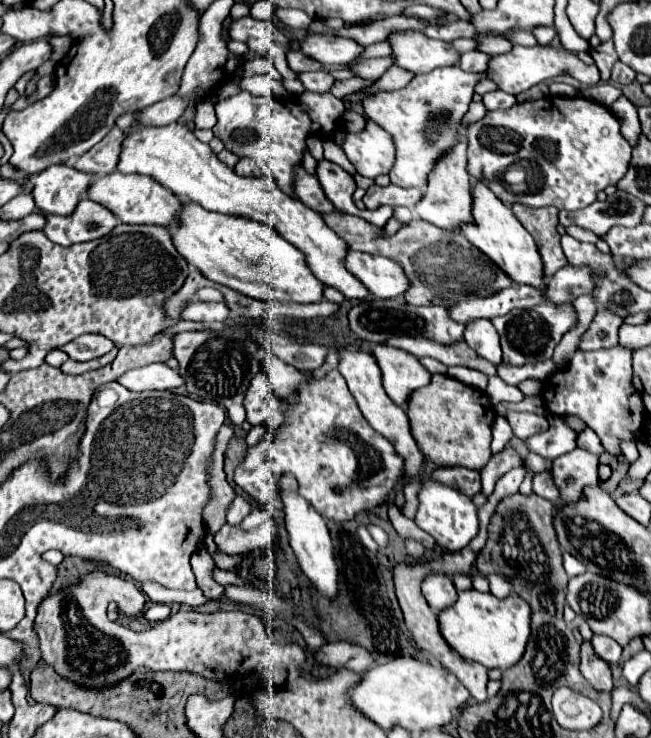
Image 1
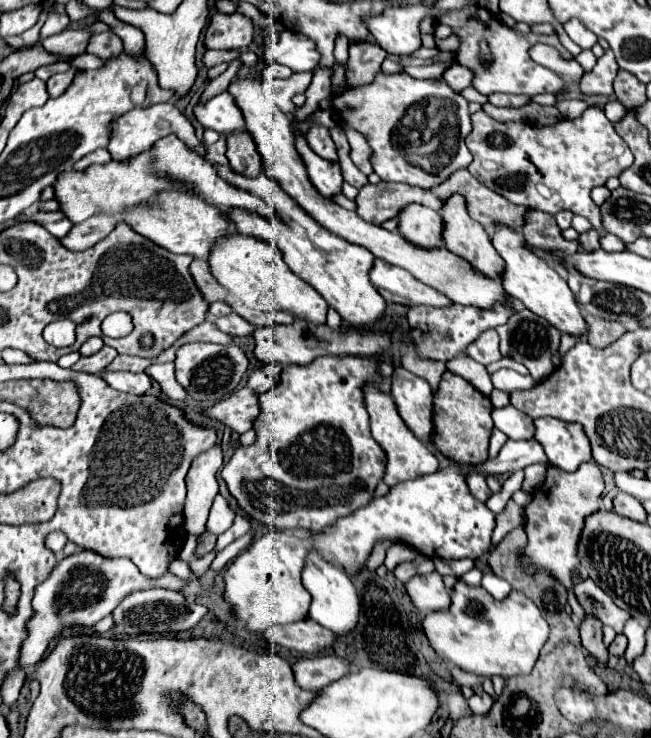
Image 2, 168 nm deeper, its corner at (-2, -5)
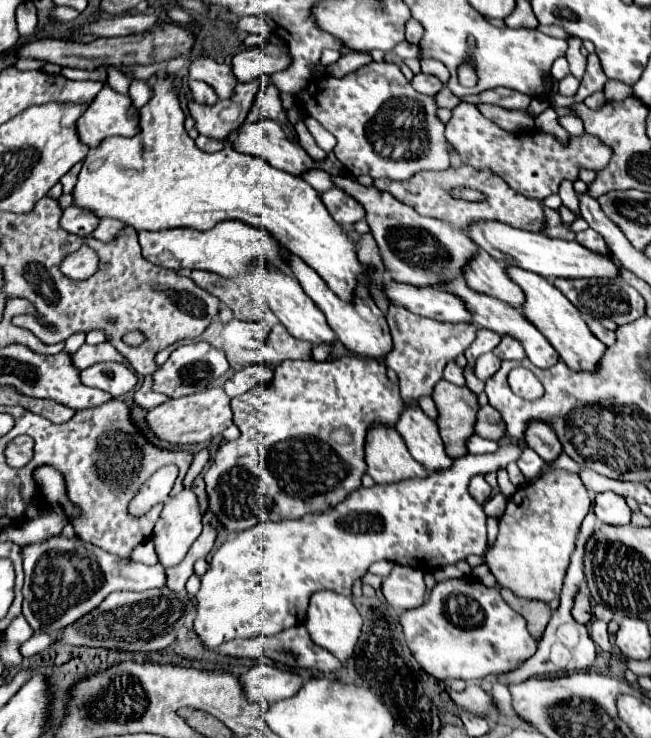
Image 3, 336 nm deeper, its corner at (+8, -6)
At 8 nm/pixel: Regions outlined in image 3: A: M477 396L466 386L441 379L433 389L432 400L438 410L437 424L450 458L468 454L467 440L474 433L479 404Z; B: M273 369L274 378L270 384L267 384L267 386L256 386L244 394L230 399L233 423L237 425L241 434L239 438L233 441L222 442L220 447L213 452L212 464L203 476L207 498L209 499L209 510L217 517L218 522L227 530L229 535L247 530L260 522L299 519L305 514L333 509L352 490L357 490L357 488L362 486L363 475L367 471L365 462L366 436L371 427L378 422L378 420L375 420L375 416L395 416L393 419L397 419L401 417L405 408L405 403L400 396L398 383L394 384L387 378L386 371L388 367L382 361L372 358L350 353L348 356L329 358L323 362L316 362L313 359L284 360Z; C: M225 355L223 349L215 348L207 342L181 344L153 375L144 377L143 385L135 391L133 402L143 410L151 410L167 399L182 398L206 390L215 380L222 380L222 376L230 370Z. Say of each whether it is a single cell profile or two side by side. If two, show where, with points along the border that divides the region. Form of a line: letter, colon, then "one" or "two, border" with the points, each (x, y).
A: one
B: one
C: two, border (152, 375), (151, 388), (154, 391), (163, 393), (168, 398)

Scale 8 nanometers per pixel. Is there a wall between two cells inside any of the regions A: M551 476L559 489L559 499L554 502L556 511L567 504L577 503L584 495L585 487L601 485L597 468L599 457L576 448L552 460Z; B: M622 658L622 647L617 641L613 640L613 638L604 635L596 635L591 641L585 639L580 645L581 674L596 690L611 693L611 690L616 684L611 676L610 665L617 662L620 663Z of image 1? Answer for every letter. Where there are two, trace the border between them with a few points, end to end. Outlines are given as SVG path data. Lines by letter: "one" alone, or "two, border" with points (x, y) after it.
A: one
B: two, border (590, 641), (593, 649), (610, 664)

